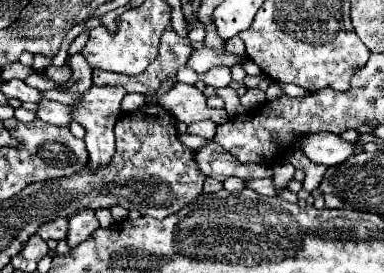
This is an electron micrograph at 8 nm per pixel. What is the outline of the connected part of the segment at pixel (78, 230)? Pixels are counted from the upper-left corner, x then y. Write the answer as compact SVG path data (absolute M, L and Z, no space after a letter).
M81 209L73 217L69 217L69 233L67 233L67 243L71 247L77 247L79 243L87 241L91 233L99 229L97 217L93 209Z

